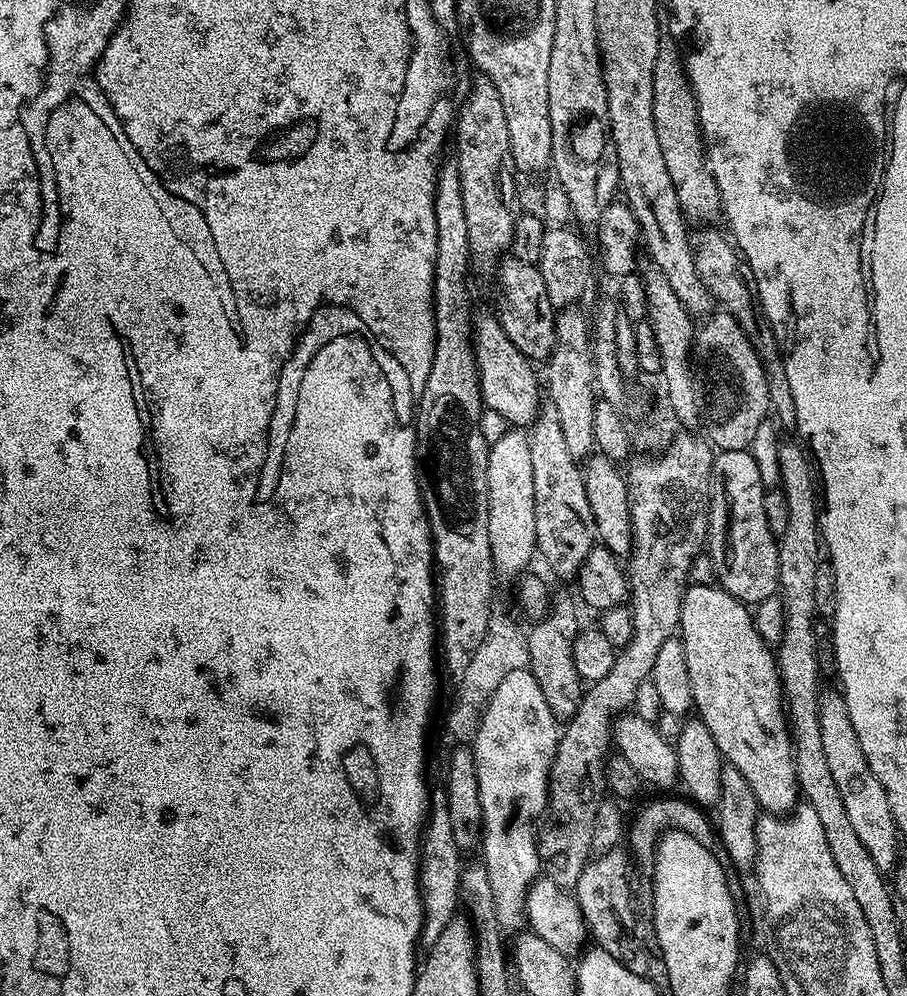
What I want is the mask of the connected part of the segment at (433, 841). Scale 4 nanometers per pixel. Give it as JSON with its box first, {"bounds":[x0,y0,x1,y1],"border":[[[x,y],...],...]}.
{"bounds":[420,791,462,946],"border":[[[433,791],[420,845],[420,901],[424,907],[424,925],[420,927],[421,945],[431,946],[434,942],[438,942],[438,934],[446,930],[451,920],[457,919],[458,909],[461,907],[461,867],[462,853],[460,847],[454,842],[454,830],[450,826],[446,798],[443,791]]]}

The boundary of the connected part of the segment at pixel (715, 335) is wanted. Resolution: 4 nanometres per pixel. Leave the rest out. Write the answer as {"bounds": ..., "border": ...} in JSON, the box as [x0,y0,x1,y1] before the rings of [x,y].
{"bounds":[691,314,770,452],"border":[[[727,314],[720,316],[709,315],[705,324],[695,329],[692,333],[691,355],[700,361],[695,361],[694,380],[698,387],[695,389],[696,408],[700,412],[699,427],[704,427],[703,439],[713,449],[725,452],[726,450],[738,450],[748,448],[752,437],[755,436],[758,426],[765,423],[770,412],[770,401],[768,398],[768,383],[762,362],[758,358],[752,343],[746,338],[746,334],[738,325],[734,317]]]}

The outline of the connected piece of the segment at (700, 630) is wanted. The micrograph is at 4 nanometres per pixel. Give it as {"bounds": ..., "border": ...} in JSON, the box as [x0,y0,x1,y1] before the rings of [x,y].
{"bounds":[678,583,796,814],"border":[[[689,583],[680,599],[678,639],[684,643],[686,674],[690,676],[690,694],[695,715],[714,734],[721,757],[746,778],[756,803],[768,814],[787,814],[796,807],[796,780],[792,757],[792,738],[788,734],[786,713],[782,707],[780,677],[773,649],[764,645],[758,629],[752,625],[747,607],[735,600],[723,587]]]}

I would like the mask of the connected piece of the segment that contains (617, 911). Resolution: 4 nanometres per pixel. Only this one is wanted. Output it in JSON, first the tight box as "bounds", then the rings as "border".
{"bounds":[574,847,648,976],"border":[[[623,847],[611,848],[608,852],[599,853],[589,859],[584,873],[574,886],[574,895],[584,915],[587,931],[595,943],[606,954],[618,958],[626,970],[639,976],[648,976],[648,956],[636,937],[636,928],[632,925],[632,892],[628,889],[628,856]]]}

